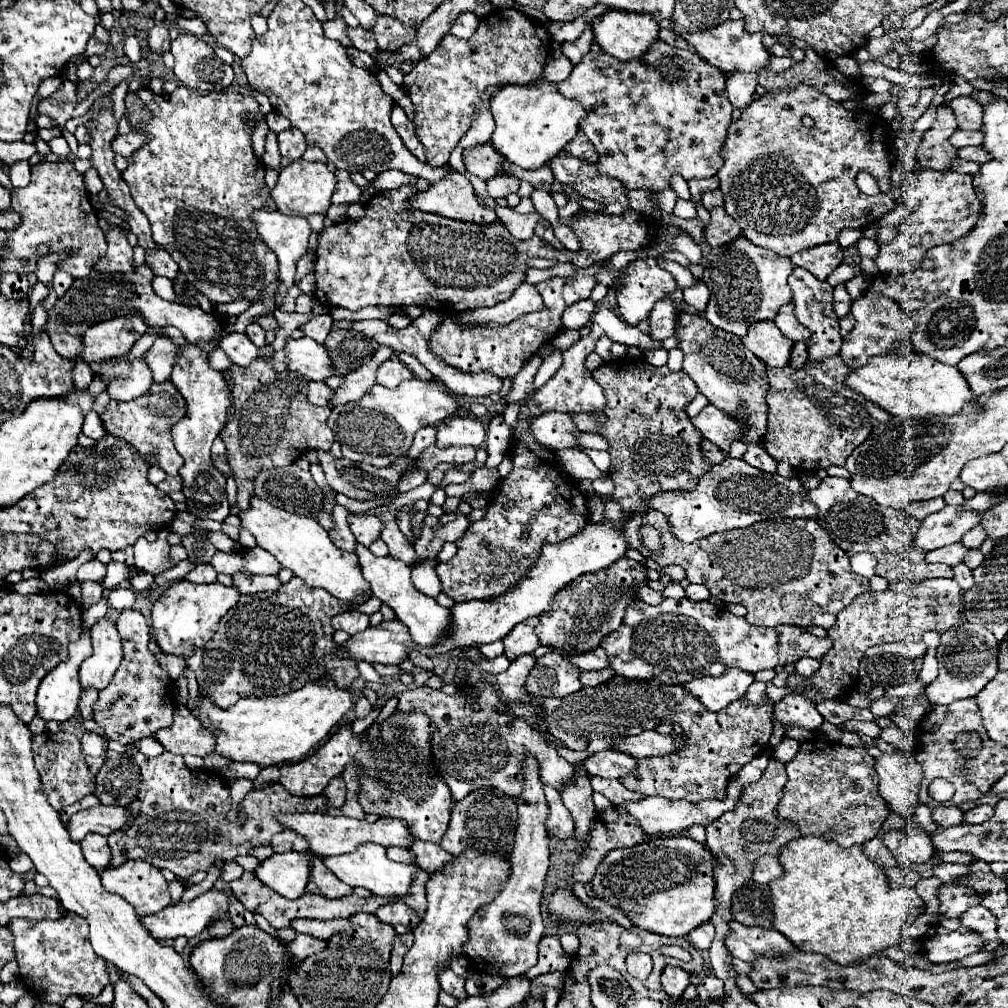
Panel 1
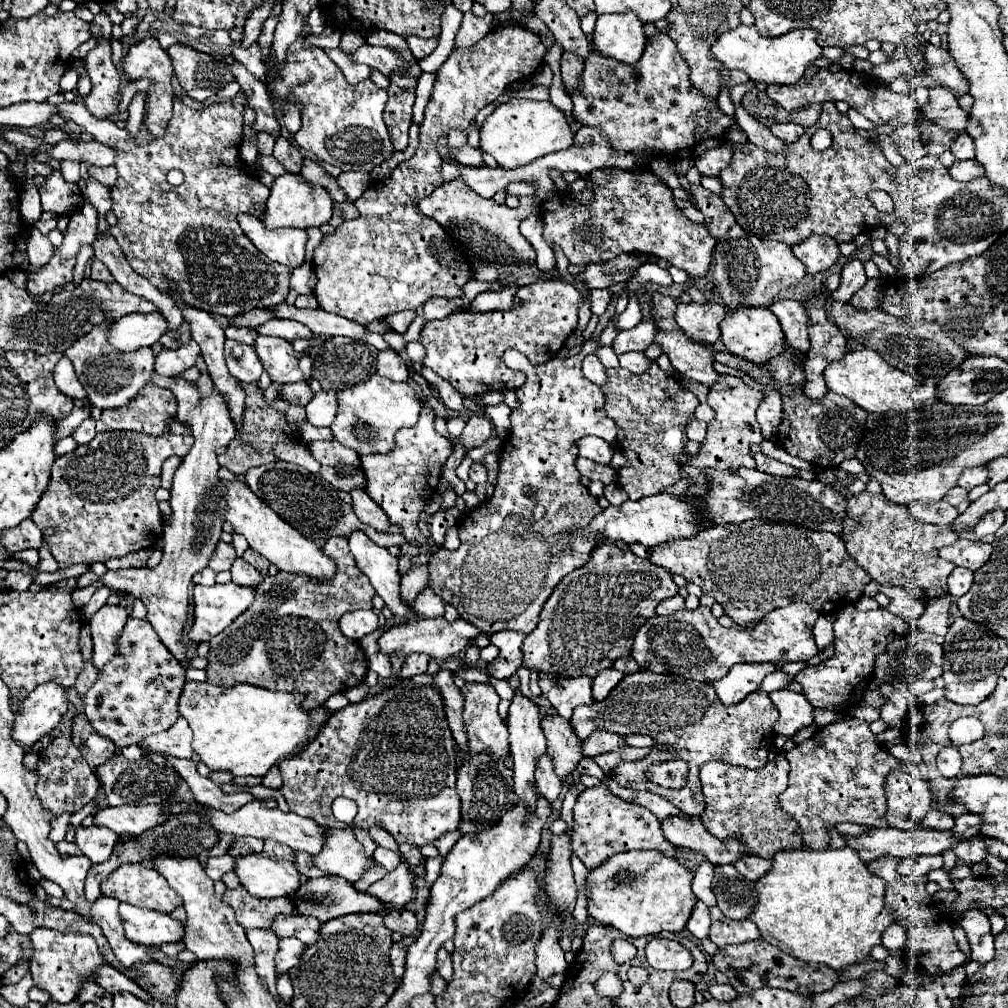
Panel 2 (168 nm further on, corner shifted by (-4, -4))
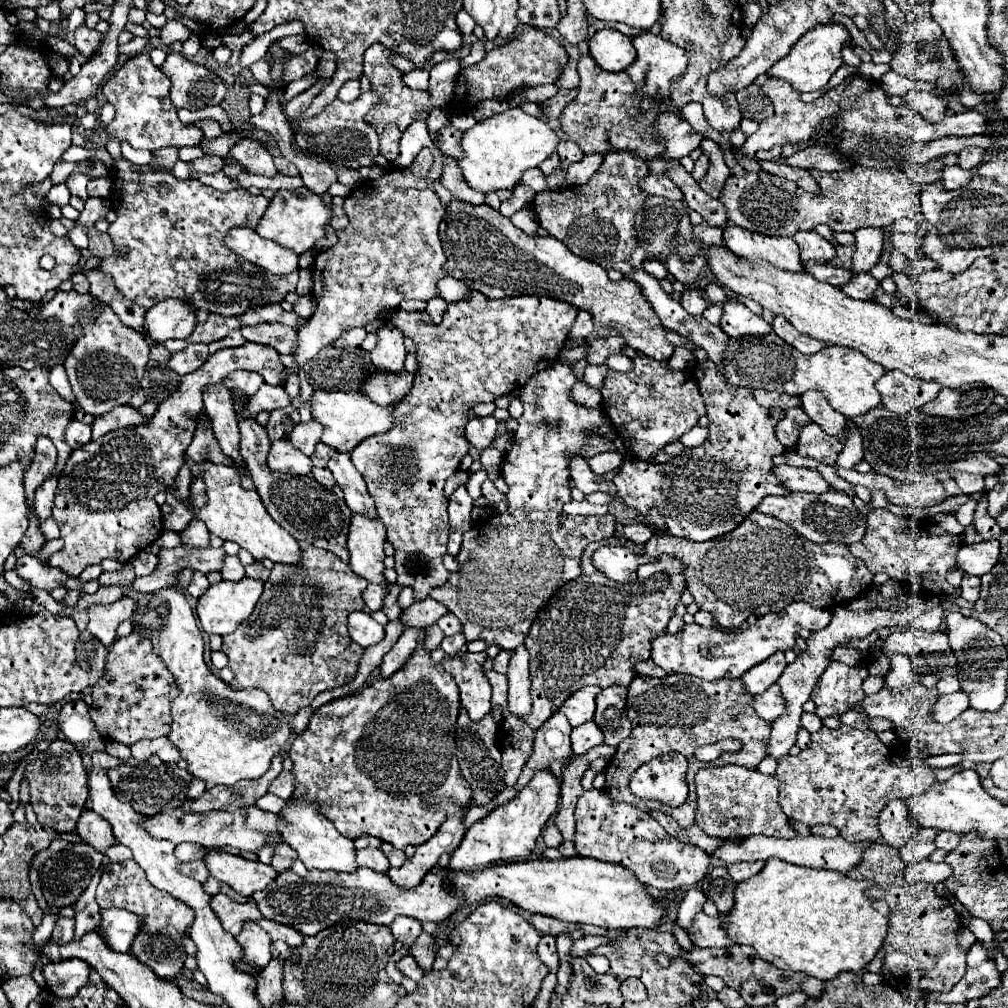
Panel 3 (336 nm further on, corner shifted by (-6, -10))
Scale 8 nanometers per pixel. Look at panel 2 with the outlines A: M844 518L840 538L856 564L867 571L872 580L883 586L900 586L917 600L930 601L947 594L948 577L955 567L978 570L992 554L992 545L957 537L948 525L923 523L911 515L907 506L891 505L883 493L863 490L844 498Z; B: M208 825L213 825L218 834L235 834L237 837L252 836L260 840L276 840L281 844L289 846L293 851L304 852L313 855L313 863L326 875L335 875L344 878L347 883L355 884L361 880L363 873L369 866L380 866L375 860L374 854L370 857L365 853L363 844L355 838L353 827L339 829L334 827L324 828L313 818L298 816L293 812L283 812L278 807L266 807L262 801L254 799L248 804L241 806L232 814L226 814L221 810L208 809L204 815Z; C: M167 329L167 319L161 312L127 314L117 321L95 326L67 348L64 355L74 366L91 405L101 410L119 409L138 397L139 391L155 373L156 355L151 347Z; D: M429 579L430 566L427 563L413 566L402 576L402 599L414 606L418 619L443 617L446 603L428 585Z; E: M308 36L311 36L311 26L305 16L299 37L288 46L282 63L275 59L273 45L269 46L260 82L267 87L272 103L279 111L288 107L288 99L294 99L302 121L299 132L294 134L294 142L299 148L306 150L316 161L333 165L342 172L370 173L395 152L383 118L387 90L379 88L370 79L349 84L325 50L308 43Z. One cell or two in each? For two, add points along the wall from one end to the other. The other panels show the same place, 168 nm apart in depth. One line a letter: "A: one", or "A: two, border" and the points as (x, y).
A: two, border (958, 537), (954, 542), (941, 547), (937, 551), (942, 558), (947, 559), (955, 566)
B: two, border (325, 828), (325, 844), (313, 856)
C: two, border (112, 321), (107, 327), (106, 339), (116, 350), (129, 352), (143, 346), (150, 347)
D: two, border (428, 585), (414, 597), (412, 605)
E: one

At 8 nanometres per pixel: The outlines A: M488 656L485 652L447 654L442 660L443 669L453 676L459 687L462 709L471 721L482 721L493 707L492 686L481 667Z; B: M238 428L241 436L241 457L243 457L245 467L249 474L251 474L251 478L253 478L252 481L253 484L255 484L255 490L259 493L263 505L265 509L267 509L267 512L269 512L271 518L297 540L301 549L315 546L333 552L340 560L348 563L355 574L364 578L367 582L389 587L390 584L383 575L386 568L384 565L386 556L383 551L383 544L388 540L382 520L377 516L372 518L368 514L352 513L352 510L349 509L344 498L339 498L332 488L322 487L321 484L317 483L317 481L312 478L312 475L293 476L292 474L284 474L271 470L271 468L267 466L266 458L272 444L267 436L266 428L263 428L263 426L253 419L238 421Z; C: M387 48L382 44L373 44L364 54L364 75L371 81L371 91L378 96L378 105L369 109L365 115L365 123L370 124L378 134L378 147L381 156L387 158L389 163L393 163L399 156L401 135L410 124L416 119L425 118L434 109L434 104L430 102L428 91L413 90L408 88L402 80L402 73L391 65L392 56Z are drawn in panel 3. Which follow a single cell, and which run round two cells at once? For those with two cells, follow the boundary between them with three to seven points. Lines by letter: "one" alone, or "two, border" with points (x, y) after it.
A: one
B: two, border (352, 513), (345, 540), (349, 555), (348, 562)
C: one

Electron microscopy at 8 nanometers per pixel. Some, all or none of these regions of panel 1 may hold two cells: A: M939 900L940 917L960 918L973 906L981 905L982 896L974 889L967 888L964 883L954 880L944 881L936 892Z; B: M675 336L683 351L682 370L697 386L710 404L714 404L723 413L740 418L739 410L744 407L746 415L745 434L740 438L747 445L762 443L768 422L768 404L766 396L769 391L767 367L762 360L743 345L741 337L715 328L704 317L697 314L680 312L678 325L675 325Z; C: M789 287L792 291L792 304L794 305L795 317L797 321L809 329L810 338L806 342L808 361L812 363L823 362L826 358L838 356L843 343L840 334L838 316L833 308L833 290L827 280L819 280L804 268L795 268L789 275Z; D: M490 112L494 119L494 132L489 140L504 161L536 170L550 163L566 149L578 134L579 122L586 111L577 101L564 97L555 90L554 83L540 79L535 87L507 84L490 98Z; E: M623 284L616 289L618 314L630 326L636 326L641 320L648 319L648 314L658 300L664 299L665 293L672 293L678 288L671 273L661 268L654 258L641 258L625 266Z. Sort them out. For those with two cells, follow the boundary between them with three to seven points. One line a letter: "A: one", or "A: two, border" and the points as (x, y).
A: one
B: one
C: one
D: one
E: one

